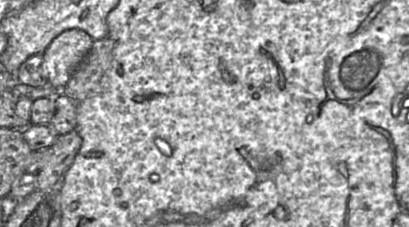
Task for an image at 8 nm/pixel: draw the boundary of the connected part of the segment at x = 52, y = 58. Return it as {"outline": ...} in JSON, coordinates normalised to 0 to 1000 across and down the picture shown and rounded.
{"outline":[[[169,128],[142,154],[108,220],[103,335],[134,396],[149,401],[220,225],[227,172],[203,132]]]}

